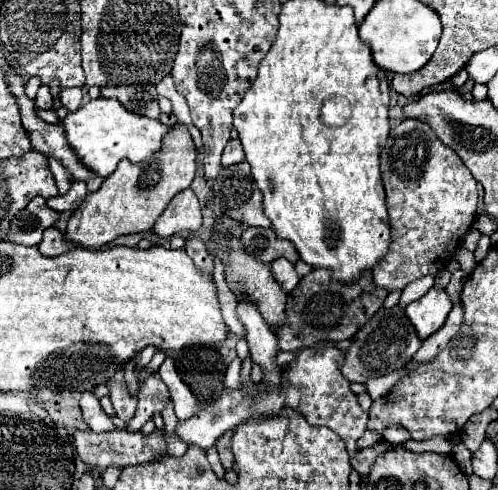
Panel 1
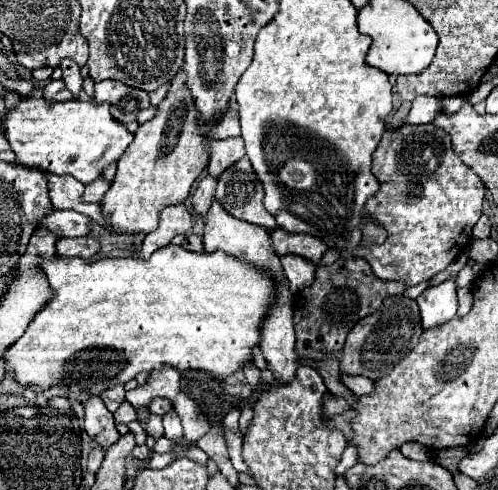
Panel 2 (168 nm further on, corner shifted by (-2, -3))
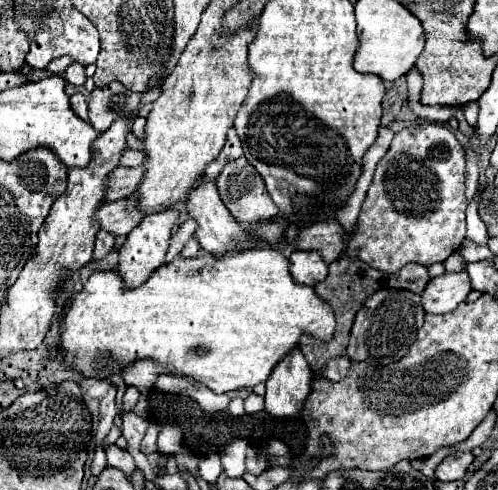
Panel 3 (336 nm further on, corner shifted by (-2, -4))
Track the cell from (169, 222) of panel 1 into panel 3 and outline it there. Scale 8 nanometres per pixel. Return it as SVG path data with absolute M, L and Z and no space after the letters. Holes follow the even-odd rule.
M175 208L163 210L159 214L151 214L141 220L137 228L133 228L127 234L127 240L119 248L119 272L123 274L123 280L127 286L135 288L139 282L143 282L155 268L159 268L165 260L165 254L169 250L169 240L171 240L171 230L179 220L179 212Z

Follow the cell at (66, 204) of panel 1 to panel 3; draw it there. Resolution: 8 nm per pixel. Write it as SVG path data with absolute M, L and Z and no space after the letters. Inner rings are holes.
M115 168L105 186L105 202L117 202L121 198L127 198L133 188L139 184L139 178L143 176L143 168Z

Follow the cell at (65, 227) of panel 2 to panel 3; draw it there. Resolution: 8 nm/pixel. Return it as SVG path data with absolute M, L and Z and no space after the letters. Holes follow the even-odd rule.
M121 200L121 202L113 202L113 204L103 204L103 206L99 206L99 208L95 210L95 220L97 220L99 228L101 228L101 230L107 230L107 232L111 232L111 234L115 234L115 236L125 236L125 234L129 234L129 232L139 224L141 218L135 218L135 214L129 216L129 214L123 210L123 206L125 206L123 200Z

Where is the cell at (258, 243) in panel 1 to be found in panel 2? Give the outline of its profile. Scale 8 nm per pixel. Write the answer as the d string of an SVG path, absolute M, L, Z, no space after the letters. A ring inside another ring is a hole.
M275 229L271 233L271 241L279 257L293 253L293 255L305 257L307 261L319 263L323 253L327 251L323 249L323 241L319 241L317 237L307 237L301 233L283 233L283 229Z

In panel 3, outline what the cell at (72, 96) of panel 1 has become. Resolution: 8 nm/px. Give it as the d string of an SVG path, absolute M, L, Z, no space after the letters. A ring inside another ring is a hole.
M73 62L67 66L67 70L63 72L63 78L67 82L71 82L73 86L81 86L85 82L85 68L79 66L79 62Z

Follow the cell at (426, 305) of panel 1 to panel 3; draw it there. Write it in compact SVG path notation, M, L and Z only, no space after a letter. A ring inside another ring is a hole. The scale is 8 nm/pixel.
M467 272L441 274L429 280L427 288L421 294L421 304L427 314L447 314L455 310L469 292L471 282Z

